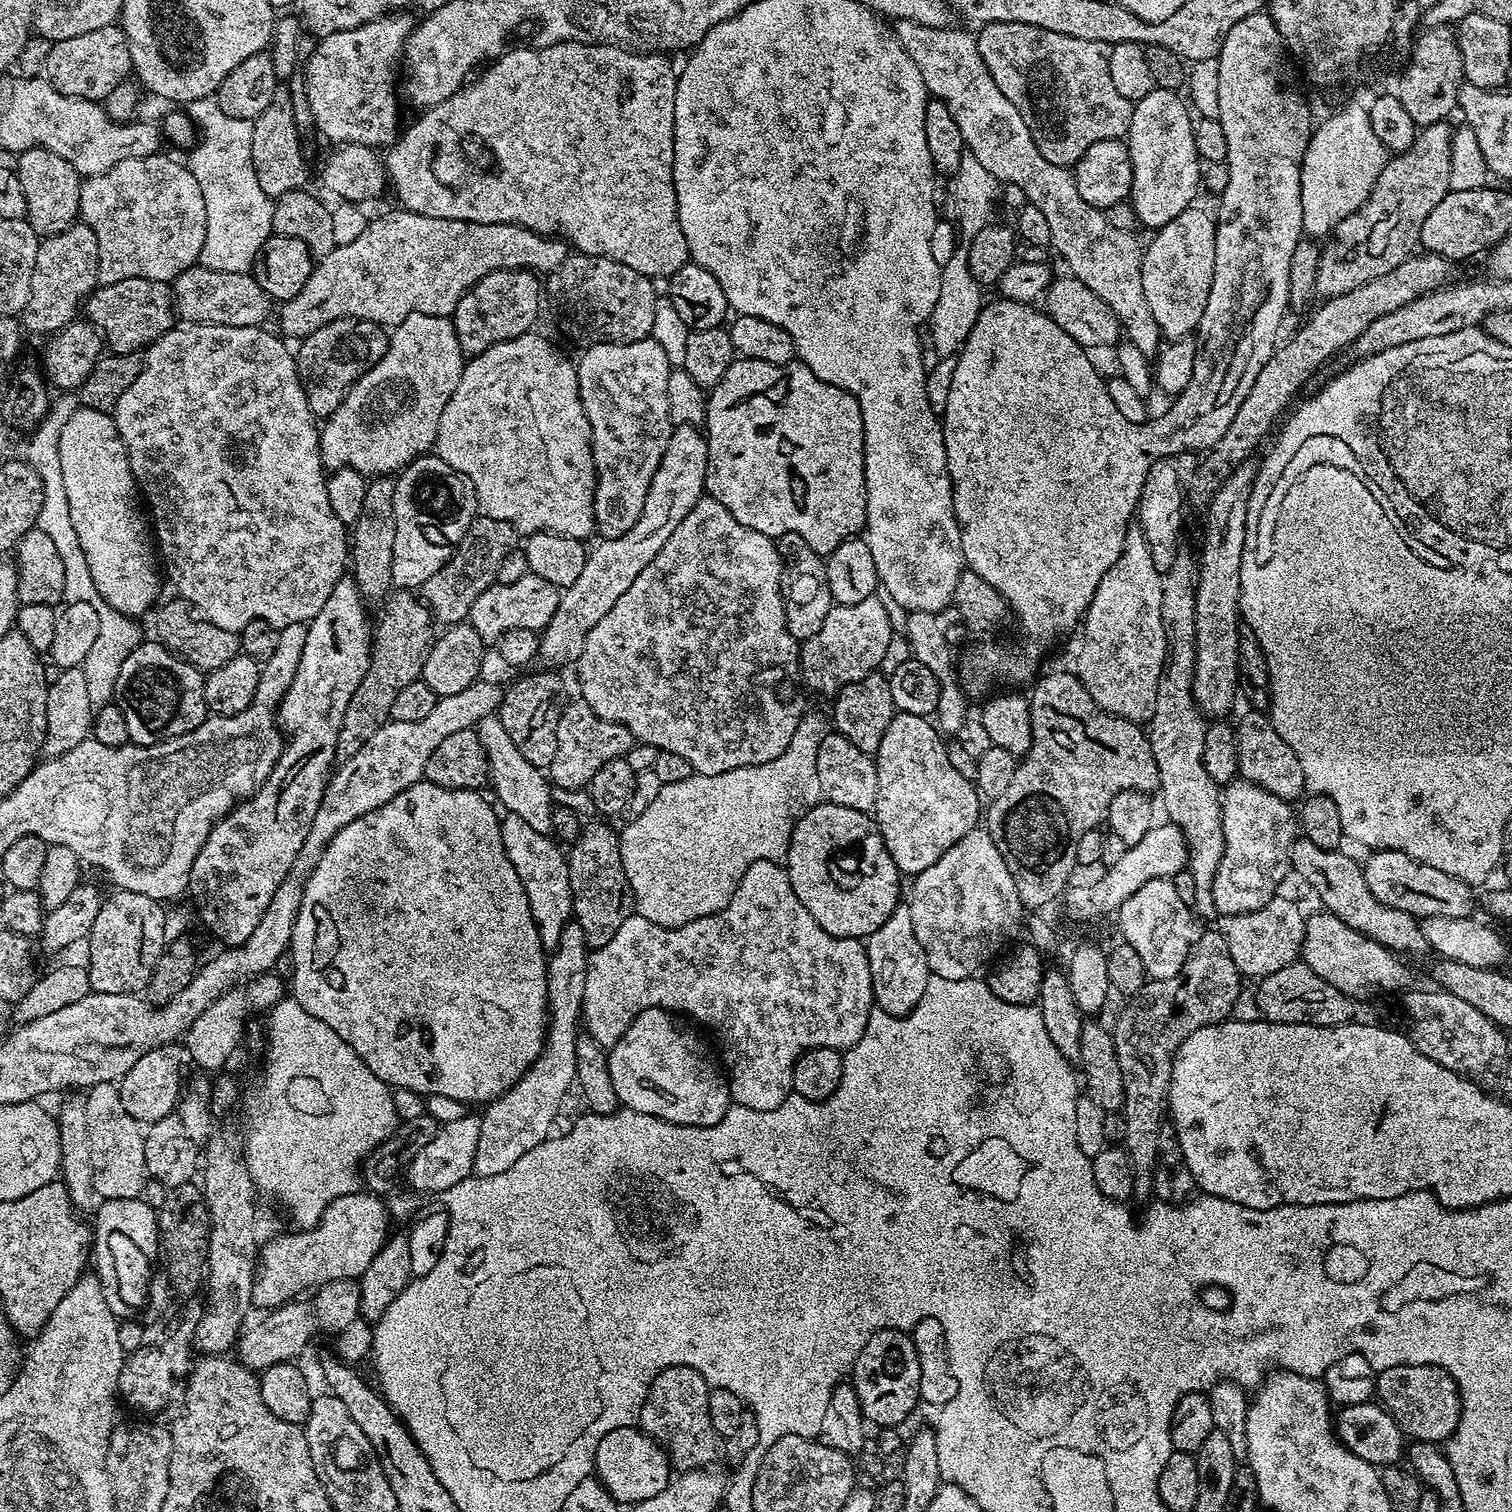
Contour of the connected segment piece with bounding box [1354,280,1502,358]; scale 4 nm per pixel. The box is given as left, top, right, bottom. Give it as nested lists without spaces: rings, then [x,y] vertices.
[[[1480,280],[1474,284],[1456,283],[1437,288],[1435,292],[1428,292],[1422,298],[1414,298],[1414,302],[1406,302],[1406,306],[1398,306],[1398,310],[1390,310],[1390,314],[1382,314],[1382,318],[1370,322],[1370,326],[1366,326],[1366,330],[1362,330],[1362,334],[1358,334],[1354,342],[1357,352],[1355,355],[1360,358],[1373,356],[1406,342],[1418,342],[1422,338],[1438,338],[1442,334],[1461,332],[1463,328],[1483,325],[1488,315],[1500,311],[1502,301],[1499,283],[1490,284]]]

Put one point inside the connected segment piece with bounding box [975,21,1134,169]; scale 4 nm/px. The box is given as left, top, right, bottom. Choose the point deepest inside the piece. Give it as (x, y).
(1070, 76)

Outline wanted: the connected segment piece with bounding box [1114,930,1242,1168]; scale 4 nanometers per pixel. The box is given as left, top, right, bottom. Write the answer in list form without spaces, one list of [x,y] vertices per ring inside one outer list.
[[[1223,931],[1204,932],[1193,939],[1190,950],[1186,954],[1186,962],[1182,962],[1182,970],[1169,980],[1149,979],[1124,1008],[1120,1021],[1114,1027],[1118,1066],[1122,1070],[1124,1083],[1124,1106],[1122,1113],[1126,1120],[1126,1136],[1123,1147],[1132,1164],[1140,1164],[1140,1168],[1148,1168],[1148,1164],[1158,1164],[1158,1132],[1159,1126],[1166,1120],[1166,1105],[1168,1103],[1168,1086],[1172,1077],[1172,1055],[1179,1049],[1180,1043],[1194,1030],[1207,1024],[1219,1024],[1221,1020],[1232,1015],[1234,1002],[1241,994],[1241,972],[1234,964],[1227,949],[1227,940]]]

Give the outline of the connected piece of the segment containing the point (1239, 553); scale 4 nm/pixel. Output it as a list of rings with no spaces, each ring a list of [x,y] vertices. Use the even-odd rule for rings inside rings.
[[[1255,459],[1242,462],[1242,466],[1238,466],[1238,470],[1234,470],[1226,482],[1222,482],[1203,513],[1204,541],[1200,548],[1198,544],[1200,580],[1196,583],[1194,602],[1196,661],[1192,675],[1192,697],[1196,700],[1196,707],[1208,718],[1227,717],[1224,715],[1231,710],[1236,700],[1236,683],[1242,680],[1238,654],[1239,628],[1242,625],[1239,576],[1246,564],[1243,560],[1244,543],[1250,540],[1246,514],[1257,471]]]

